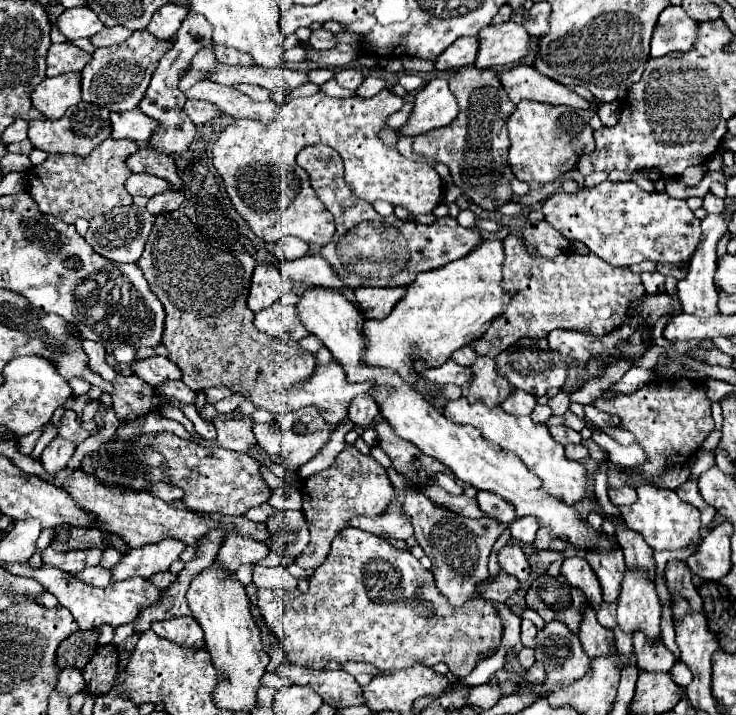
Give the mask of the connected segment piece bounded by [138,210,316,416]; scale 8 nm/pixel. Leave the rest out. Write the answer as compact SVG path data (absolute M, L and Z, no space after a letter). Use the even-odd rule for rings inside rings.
M174 210L156 216L148 246L138 266L166 310L162 344L170 352L170 360L184 372L182 380L186 386L190 386L194 392L210 386L232 386L232 390L240 390L240 394L244 394L256 406L262 406L276 416L282 414L286 410L284 390L308 378L316 368L316 358L314 354L302 350L298 342L280 342L280 338L268 338L252 326L254 314L246 306L246 296L256 260L248 256L248 252L230 250L222 242L214 240L212 234L202 234L180 210Z

